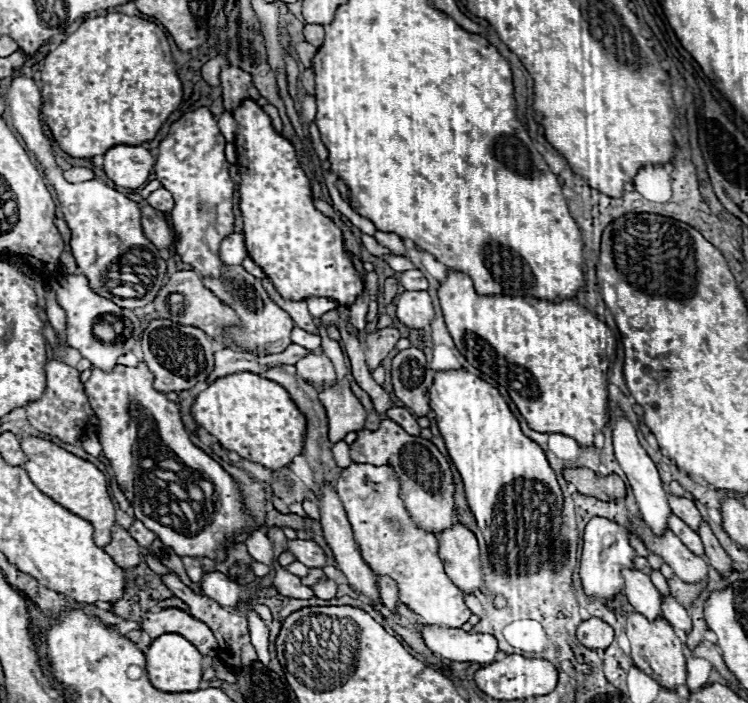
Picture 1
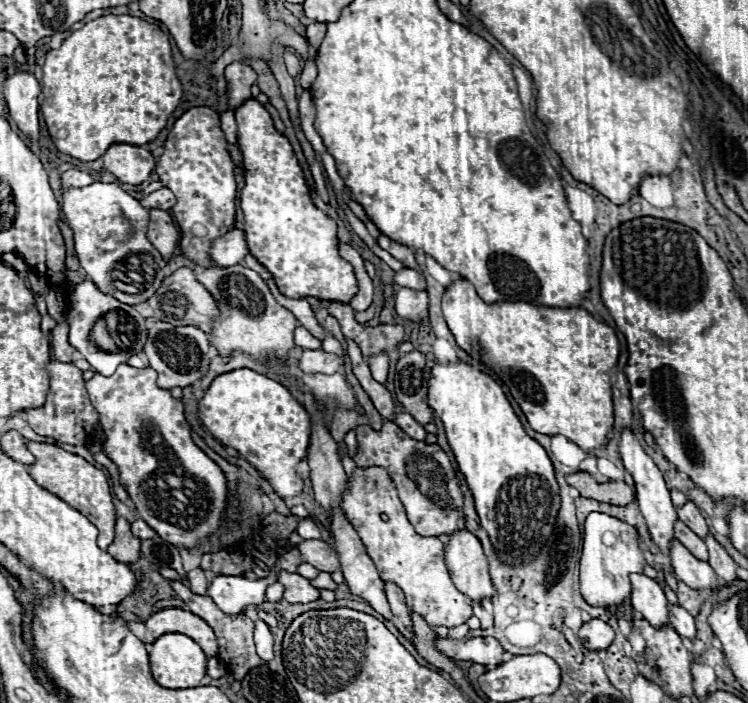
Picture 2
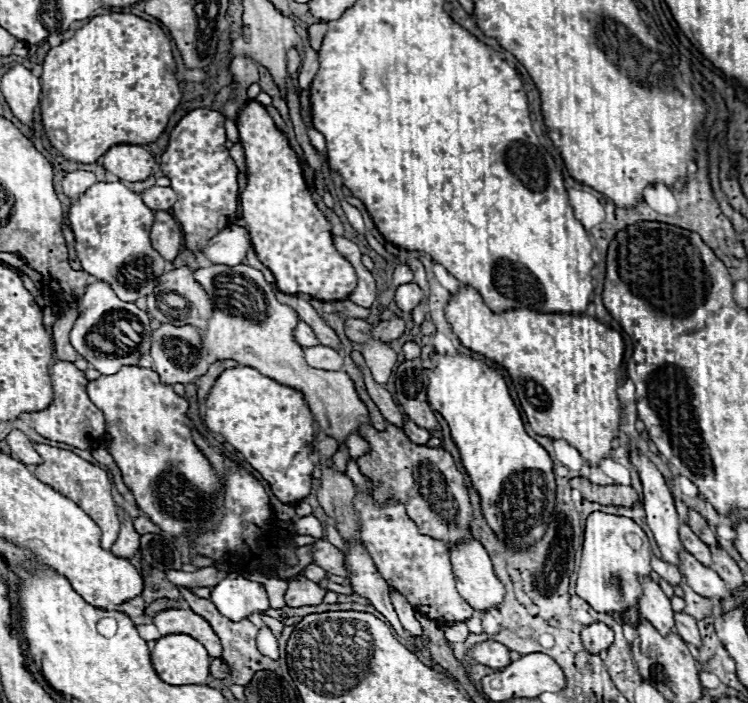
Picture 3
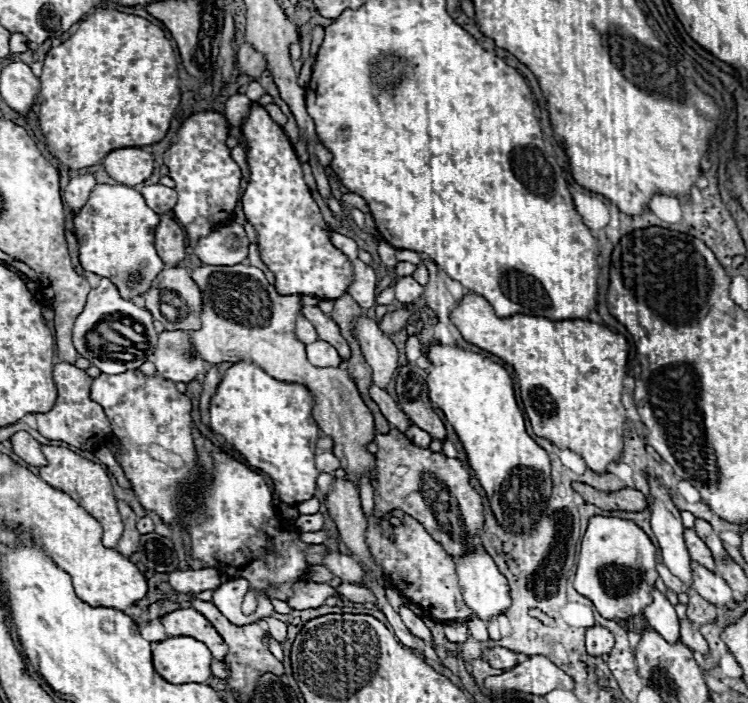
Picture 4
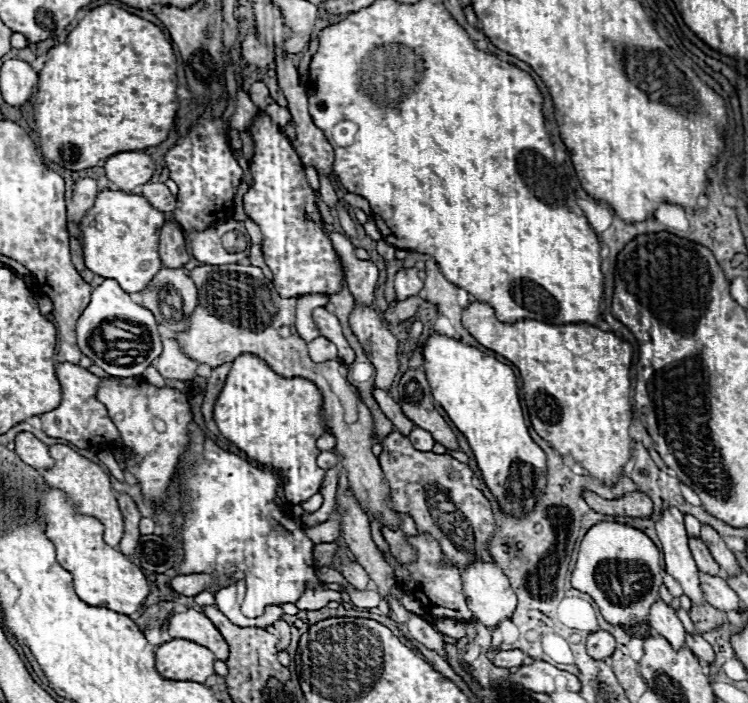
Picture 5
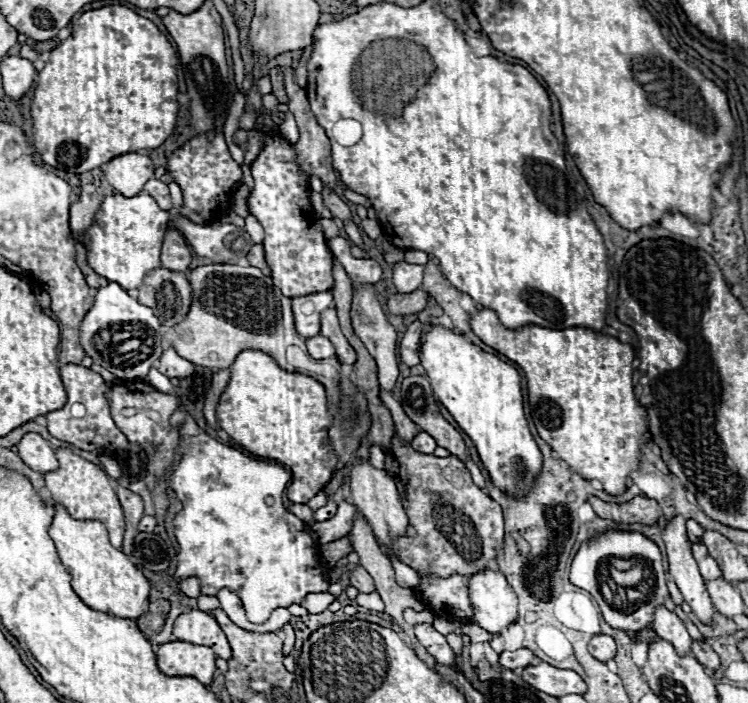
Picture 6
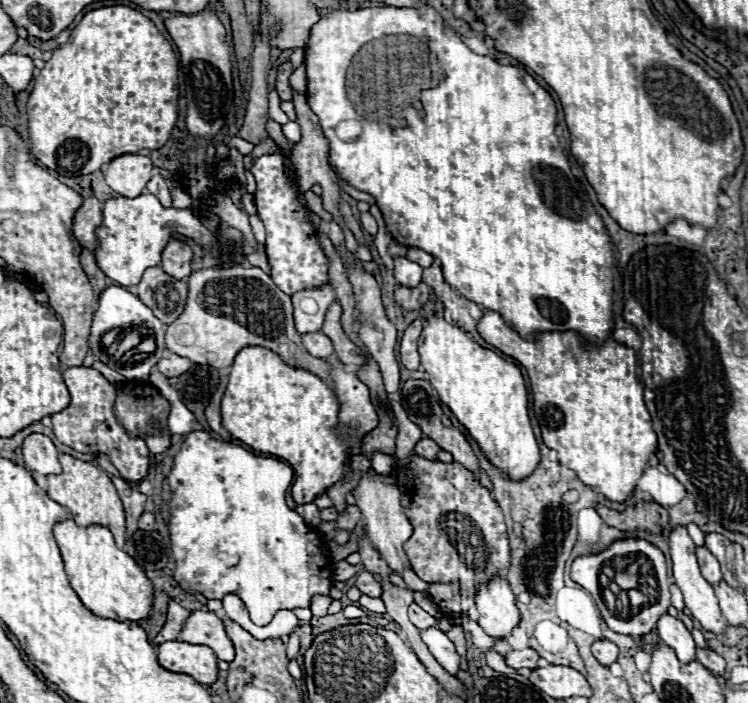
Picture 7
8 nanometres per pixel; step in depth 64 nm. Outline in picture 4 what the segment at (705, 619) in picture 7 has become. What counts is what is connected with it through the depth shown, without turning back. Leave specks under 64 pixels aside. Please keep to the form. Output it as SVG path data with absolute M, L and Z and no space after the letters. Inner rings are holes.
M650 480L650 492L654 496L654 504L650 504L652 514L652 530L658 538L662 558L666 568L678 576L686 588L692 588L692 568L690 568L690 554L684 544L684 526L680 518L680 510L672 504L666 490L660 486L658 480Z

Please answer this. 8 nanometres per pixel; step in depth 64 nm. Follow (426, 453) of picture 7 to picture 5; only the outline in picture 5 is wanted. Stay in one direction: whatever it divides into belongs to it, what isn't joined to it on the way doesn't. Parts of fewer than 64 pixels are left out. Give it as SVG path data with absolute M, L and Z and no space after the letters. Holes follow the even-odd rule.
M414 428L408 438L414 444L414 448L416 450L422 450L422 452L430 452L432 446L434 446L434 438L430 436L430 432L426 432L422 428Z

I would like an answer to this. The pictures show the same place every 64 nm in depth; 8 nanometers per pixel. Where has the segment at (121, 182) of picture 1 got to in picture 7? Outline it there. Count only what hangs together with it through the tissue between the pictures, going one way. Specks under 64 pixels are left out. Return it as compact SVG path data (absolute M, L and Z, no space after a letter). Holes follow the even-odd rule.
M122 154L108 164L106 184L120 196L140 196L154 172L152 160L140 154Z

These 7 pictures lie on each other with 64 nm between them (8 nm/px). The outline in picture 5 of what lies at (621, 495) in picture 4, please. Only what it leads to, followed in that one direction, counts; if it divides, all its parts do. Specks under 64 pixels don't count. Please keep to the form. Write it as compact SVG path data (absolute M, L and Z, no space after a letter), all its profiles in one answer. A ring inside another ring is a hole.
M584 492L588 506L600 514L608 516L630 516L630 518L650 518L654 512L652 500L642 492L632 492L620 500L604 500L594 492Z

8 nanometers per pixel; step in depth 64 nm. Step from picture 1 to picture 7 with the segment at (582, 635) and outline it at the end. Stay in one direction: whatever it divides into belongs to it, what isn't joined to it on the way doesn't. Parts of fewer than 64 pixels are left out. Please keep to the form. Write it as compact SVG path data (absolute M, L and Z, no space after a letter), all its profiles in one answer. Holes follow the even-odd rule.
M596 640L592 644L592 654L602 666L610 666L612 662L618 660L618 646L610 640Z

